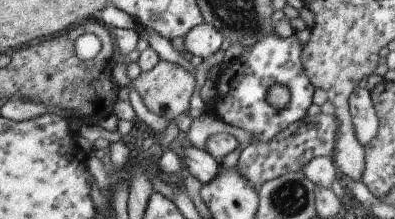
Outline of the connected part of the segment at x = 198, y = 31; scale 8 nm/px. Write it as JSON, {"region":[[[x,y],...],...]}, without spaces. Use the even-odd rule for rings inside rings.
{"region":[[[208,23],[194,25],[184,37],[182,37],[184,50],[193,56],[210,57],[214,55],[222,45],[222,35]]]}

